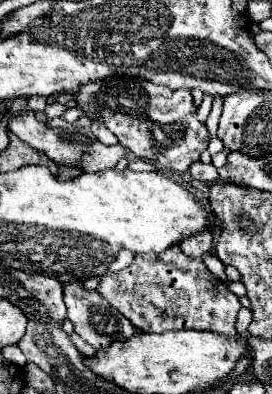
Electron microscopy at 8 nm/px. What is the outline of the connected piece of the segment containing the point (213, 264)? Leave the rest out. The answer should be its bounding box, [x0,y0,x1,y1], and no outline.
[202,255,228,281]

